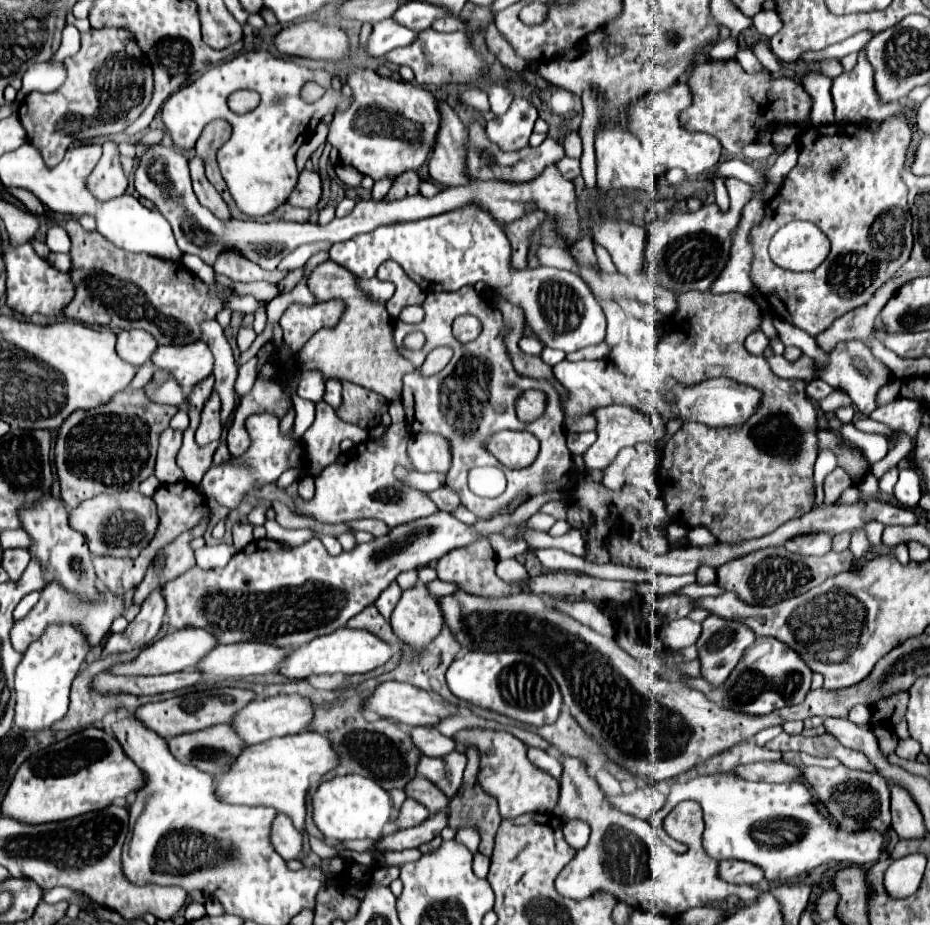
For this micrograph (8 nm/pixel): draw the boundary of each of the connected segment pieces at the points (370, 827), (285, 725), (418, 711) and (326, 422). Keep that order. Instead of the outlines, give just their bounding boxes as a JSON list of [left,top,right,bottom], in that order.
[[313,776,391,840],[231,694,315,744],[365,682,457,726],[303,401,367,476]]

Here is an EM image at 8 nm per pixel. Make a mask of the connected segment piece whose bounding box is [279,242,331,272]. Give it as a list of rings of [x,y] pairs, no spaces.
[[[313,242],[313,244],[305,244],[305,246],[299,246],[297,250],[293,250],[291,254],[287,254],[281,262],[279,262],[279,270],[295,270],[295,268],[301,268],[307,264],[307,260],[311,256],[315,256],[317,252],[329,252],[331,244],[329,242]]]

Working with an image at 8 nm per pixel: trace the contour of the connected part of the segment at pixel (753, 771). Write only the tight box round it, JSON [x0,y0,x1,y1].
[733,762,801,782]

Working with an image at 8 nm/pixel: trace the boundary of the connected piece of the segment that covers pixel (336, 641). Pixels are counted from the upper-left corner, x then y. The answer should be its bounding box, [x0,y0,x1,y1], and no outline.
[279,626,395,680]

